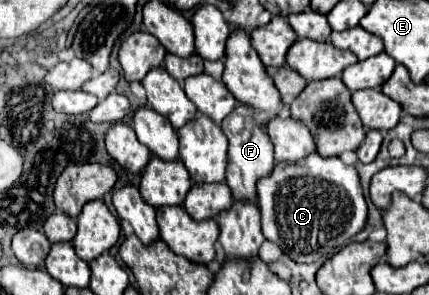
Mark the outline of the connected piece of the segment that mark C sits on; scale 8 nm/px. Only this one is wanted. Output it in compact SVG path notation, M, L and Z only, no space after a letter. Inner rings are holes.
M312 151L312 155L304 157L304 161L298 161L296 165L276 163L272 169L272 177L268 177L268 181L260 181L258 209L262 213L264 237L276 243L284 251L284 255L288 255L296 263L312 263L336 253L364 229L368 215L358 171L352 165L344 165L340 157L320 157L320 153L316 151Z

